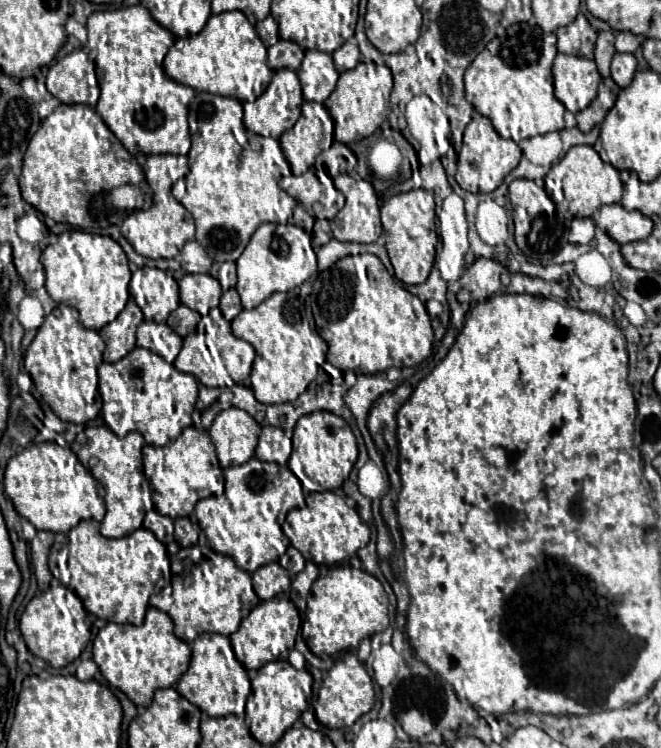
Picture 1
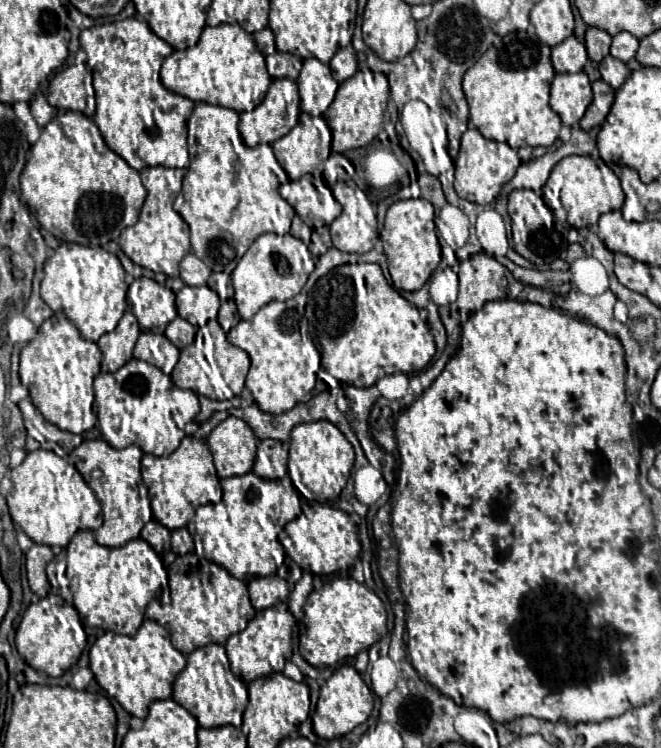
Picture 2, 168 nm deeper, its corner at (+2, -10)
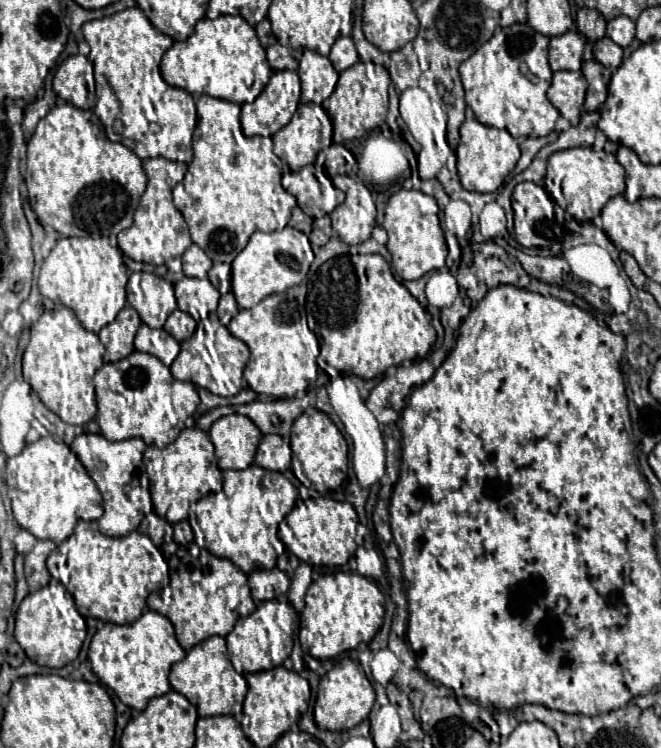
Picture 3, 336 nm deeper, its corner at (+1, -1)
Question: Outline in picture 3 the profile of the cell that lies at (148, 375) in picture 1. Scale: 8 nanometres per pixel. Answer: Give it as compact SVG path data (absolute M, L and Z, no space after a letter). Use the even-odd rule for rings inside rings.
M134 351L118 363L102 365L94 375L100 431L110 441L124 441L132 437L144 439L146 445L164 449L174 443L184 429L186 419L196 411L200 399L196 387L188 381L172 377L170 369L154 355Z

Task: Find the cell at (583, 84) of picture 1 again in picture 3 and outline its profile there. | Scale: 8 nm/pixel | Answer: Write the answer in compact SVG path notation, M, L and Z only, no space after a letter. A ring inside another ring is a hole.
M556 71L552 77L548 99L572 125L578 125L580 121L586 85L588 83L580 71Z

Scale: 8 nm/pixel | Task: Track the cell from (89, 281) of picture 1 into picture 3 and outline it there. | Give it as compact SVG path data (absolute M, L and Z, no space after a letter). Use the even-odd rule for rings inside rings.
M62 237L42 263L38 287L44 297L70 307L84 329L98 333L126 305L126 281L128 273L122 253L106 237Z

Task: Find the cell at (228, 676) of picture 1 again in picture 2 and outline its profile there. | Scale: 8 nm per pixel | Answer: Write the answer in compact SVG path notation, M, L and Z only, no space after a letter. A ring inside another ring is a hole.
M207 644L203 648L193 650L187 656L187 666L177 676L173 686L173 700L177 700L177 704L181 704L185 710L193 712L199 726L203 728L227 725L240 728L243 712L247 706L247 686L231 672L225 646Z

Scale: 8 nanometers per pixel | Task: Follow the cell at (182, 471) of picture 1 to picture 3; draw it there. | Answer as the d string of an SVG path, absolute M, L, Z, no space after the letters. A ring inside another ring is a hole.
M186 427L184 431L180 431L178 439L164 449L148 447L144 451L143 463L150 481L154 511L170 523L186 519L192 501L198 501L208 493L222 490L222 471L214 456L214 445L208 433L200 431L198 427Z

